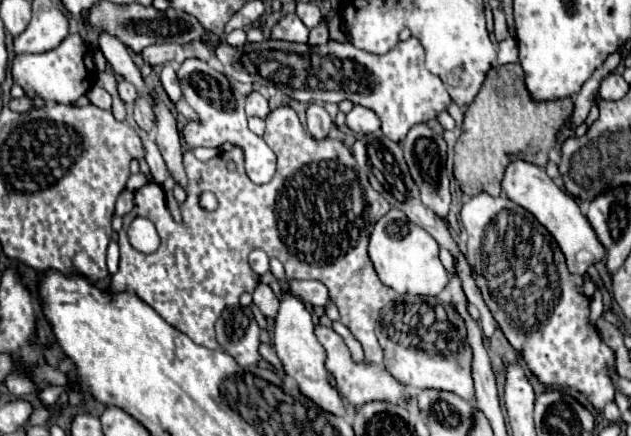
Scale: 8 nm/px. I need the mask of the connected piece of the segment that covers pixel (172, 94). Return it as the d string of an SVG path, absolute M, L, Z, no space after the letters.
M163 67L163 73L161 73L161 85L163 89L167 91L169 99L175 103L179 97L181 97L181 89L179 89L179 79L175 75L175 71L171 67Z

